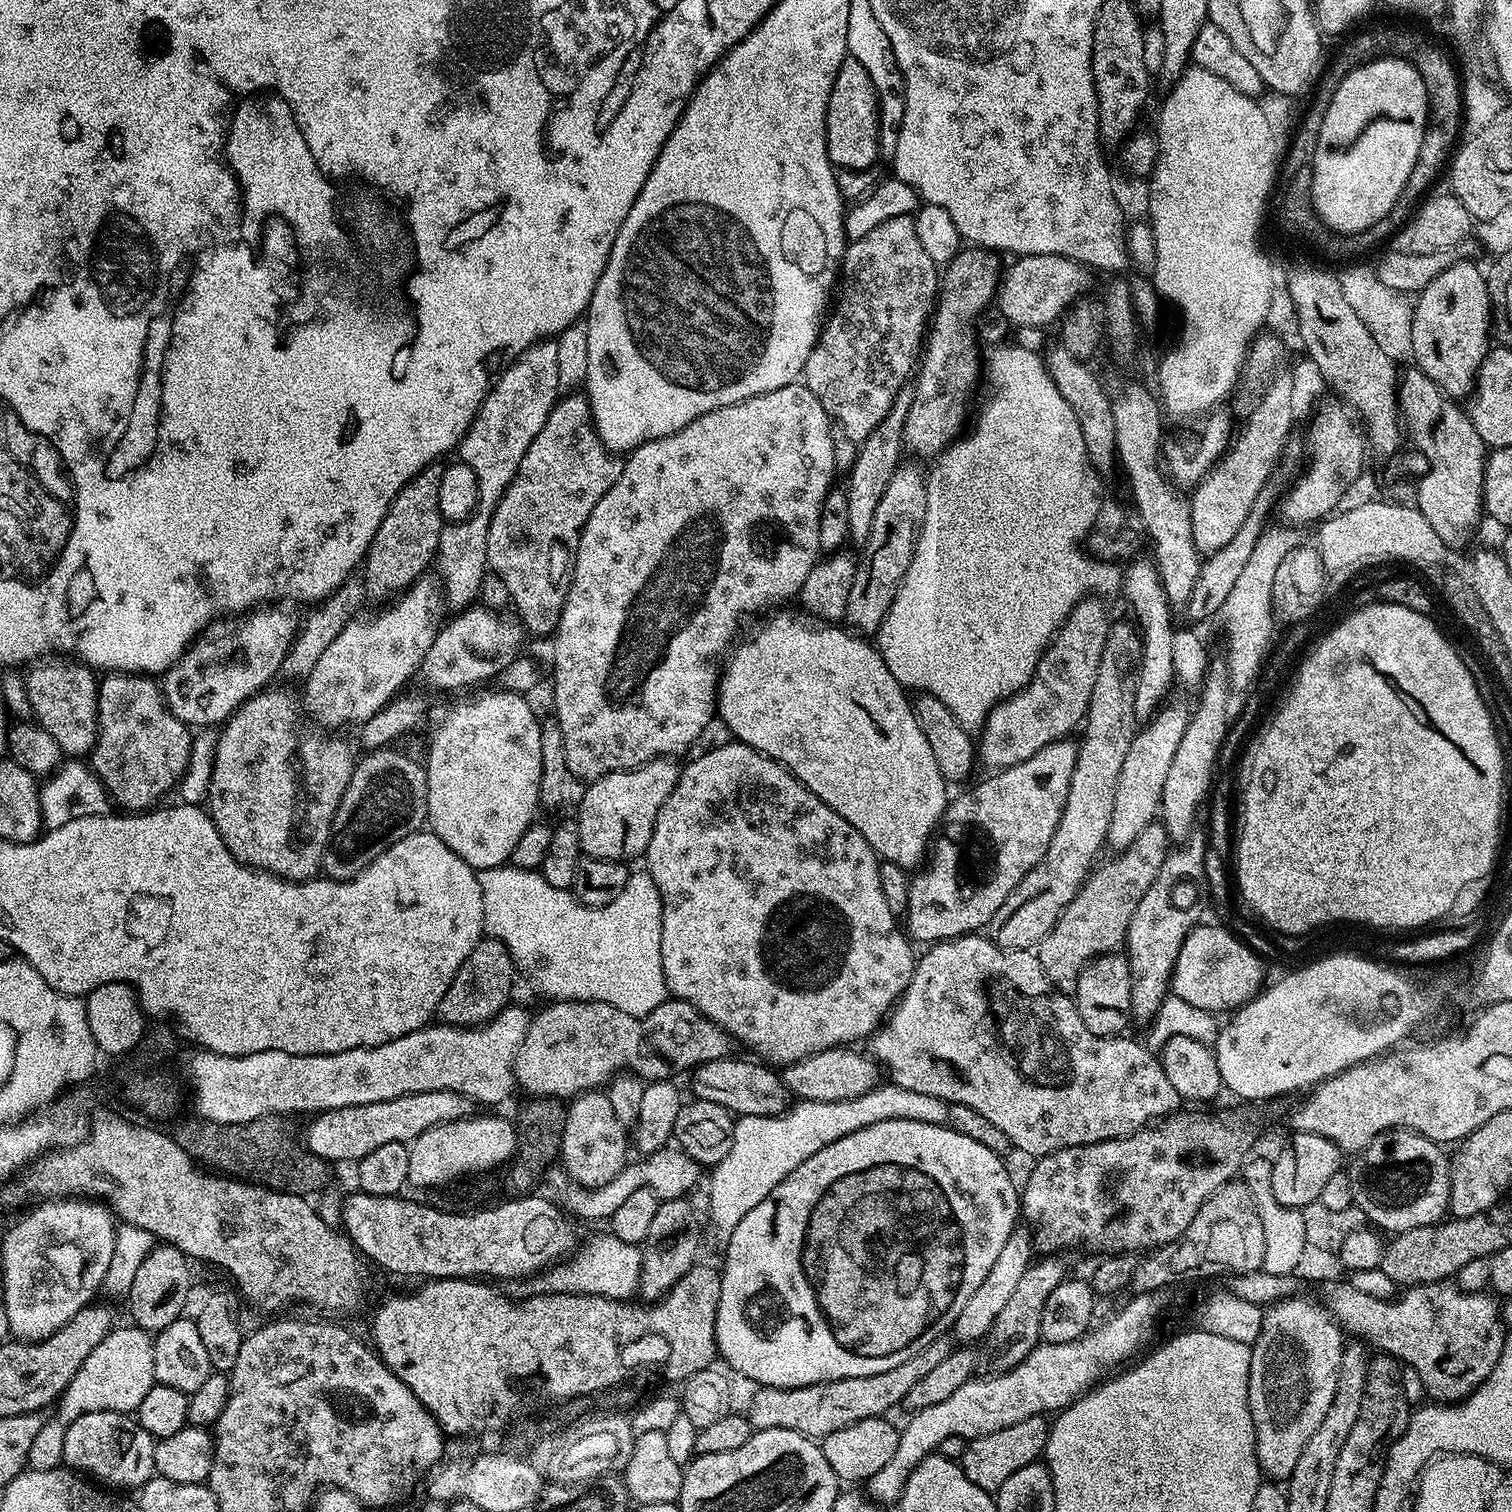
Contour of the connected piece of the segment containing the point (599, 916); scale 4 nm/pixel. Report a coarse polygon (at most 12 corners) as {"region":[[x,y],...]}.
{"region":[[481,868],[478,908],[549,1001],[650,1014],[662,898],[646,870],[586,906],[530,868]]}

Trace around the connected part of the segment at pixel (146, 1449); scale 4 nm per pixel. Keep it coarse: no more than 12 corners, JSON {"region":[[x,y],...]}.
{"region":[[82,1414],[63,1463],[112,1490],[155,1473],[156,1440],[131,1415]]}

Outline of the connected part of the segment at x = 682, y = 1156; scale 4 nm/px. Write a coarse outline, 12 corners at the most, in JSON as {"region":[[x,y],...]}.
{"region":[[662,1147],[603,1186],[573,1184],[563,1209],[611,1219],[624,1199],[649,1188],[660,1201],[683,1199],[702,1172],[696,1160]]}

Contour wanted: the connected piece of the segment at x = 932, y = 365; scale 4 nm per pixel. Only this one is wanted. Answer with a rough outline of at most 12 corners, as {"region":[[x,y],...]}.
{"region":[[992,250],[943,269],[904,443],[961,435],[982,364],[974,321],[1002,279]]}

